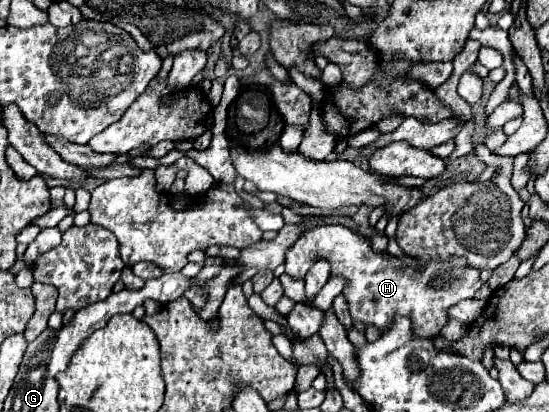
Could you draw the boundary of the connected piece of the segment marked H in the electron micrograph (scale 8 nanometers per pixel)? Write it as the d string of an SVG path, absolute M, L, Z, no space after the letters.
M344 226L308 228L286 252L284 272L292 278L304 278L308 268L318 260L330 262L332 278L348 280L344 296L354 320L386 330L396 314L408 316L412 320L412 332L418 338L434 338L438 330L448 322L446 310L460 300L474 298L476 290L482 286L478 278L480 270L466 268L466 260L462 258L452 258L446 262L422 262L422 266L416 270L416 258L406 256L406 260L402 262L402 258L396 258L388 252L376 254L366 238Z

